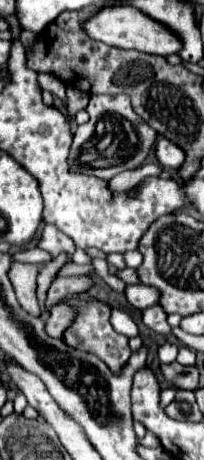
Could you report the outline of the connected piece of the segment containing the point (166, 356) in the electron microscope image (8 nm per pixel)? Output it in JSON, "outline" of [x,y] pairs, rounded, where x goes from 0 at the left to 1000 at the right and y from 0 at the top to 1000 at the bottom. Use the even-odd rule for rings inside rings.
{"outline":[[[799,746],[779,754],[779,785],[789,789],[838,789],[868,776],[868,750],[848,746]]]}

